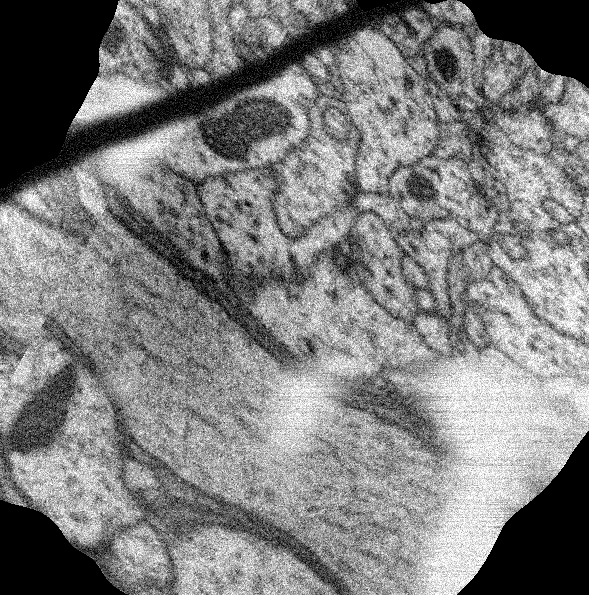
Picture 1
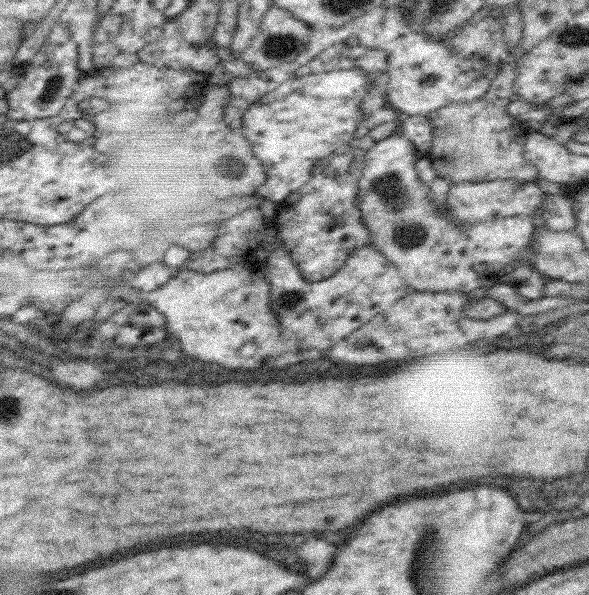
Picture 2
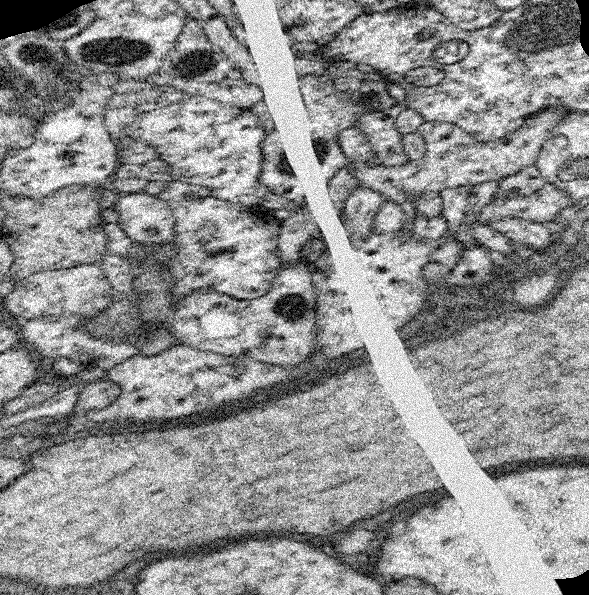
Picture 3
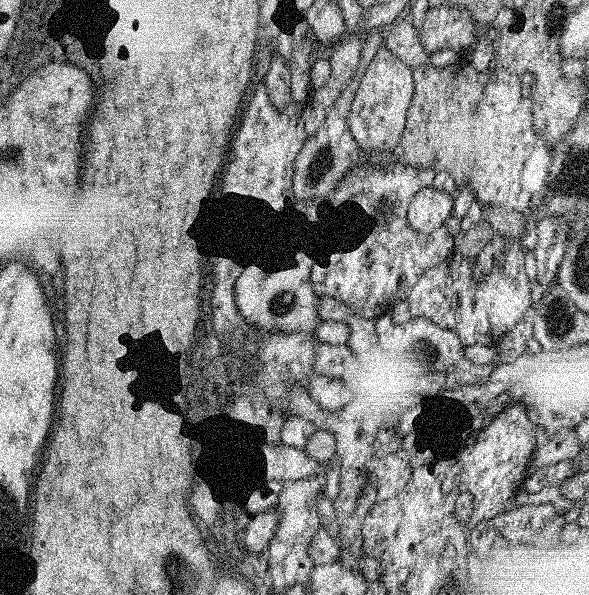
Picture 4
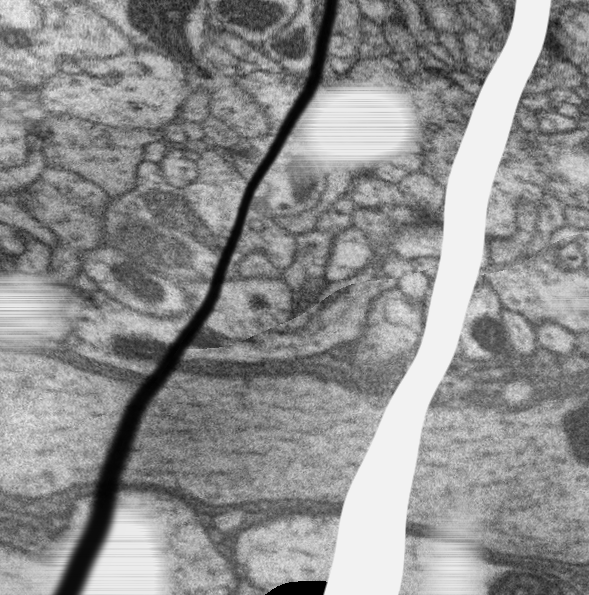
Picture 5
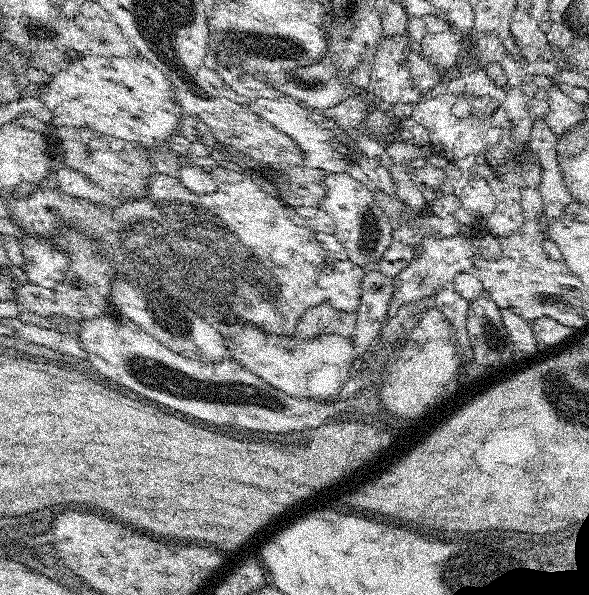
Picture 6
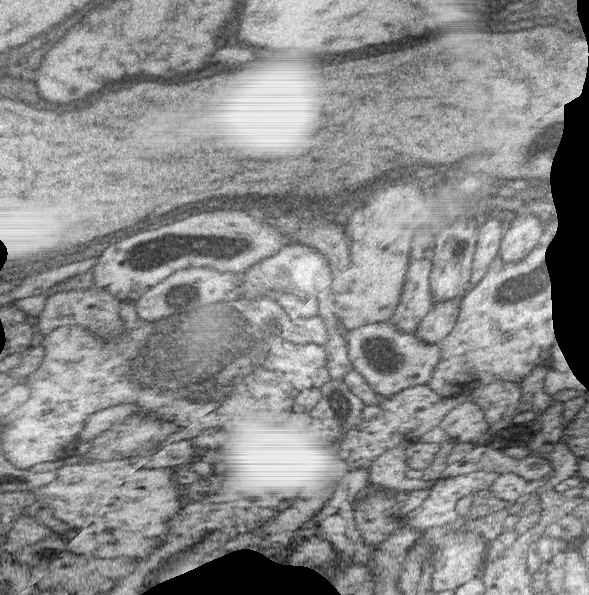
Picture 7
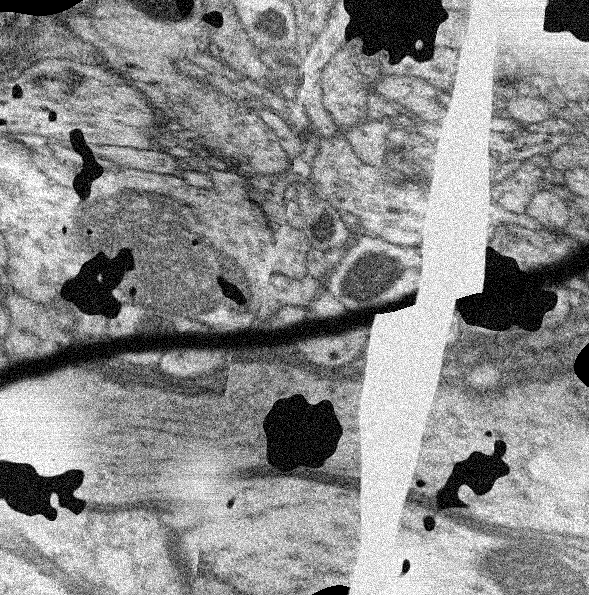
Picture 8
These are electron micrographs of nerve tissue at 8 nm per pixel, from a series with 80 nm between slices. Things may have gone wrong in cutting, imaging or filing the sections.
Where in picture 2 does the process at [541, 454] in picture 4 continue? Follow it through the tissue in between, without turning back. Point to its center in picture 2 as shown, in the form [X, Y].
[135, 6]

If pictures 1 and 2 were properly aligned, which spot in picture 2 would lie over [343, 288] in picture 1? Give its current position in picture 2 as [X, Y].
[244, 283]

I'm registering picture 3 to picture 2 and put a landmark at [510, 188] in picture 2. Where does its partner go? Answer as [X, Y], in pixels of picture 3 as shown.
[38, 285]

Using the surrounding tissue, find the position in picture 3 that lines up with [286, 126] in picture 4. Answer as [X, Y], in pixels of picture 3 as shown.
[123, 381]

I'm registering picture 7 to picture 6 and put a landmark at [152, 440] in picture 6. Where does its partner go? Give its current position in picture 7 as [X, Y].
[138, 190]

